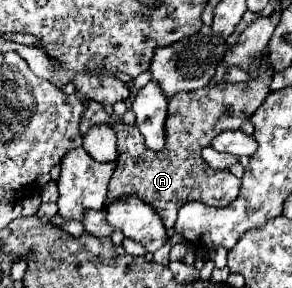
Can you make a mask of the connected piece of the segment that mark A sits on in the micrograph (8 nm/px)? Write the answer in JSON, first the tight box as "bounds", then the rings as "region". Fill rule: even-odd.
{"bounds":[79,50,275,228],"region":[[[269,50],[263,52],[263,60],[257,68],[249,68],[249,82],[241,84],[209,84],[207,88],[199,88],[195,92],[179,92],[179,96],[171,96],[167,108],[167,146],[159,152],[151,152],[143,144],[143,136],[137,126],[127,126],[123,122],[115,122],[101,104],[87,102],[79,131],[85,135],[89,124],[109,124],[117,134],[117,168],[109,182],[109,192],[105,204],[111,204],[115,198],[123,196],[139,196],[145,204],[151,204],[155,212],[163,218],[165,228],[173,228],[177,220],[177,210],[187,202],[203,202],[207,206],[227,206],[231,204],[241,188],[241,180],[231,176],[227,170],[213,170],[203,158],[201,148],[209,146],[211,138],[221,134],[223,130],[239,128],[247,120],[247,112],[255,112],[267,94],[271,92],[271,78],[275,74],[273,68],[263,72],[263,64],[267,64]]]}

